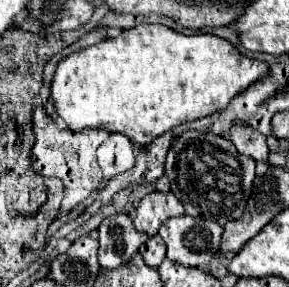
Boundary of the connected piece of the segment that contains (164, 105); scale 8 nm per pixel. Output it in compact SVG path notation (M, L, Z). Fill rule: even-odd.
M138 25L122 31L114 39L104 39L64 57L52 77L50 93L56 115L64 119L68 129L104 129L110 133L122 133L130 141L144 147L164 131L184 121L200 119L214 111L226 109L234 95L262 79L266 73L266 63L240 55L236 47L216 35L182 35L164 25Z

